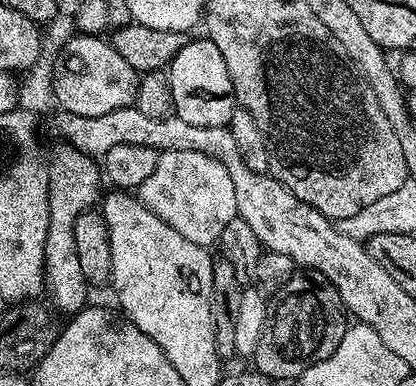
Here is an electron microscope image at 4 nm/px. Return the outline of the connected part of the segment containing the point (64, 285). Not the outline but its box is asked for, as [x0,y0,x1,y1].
[44,143,102,315]

